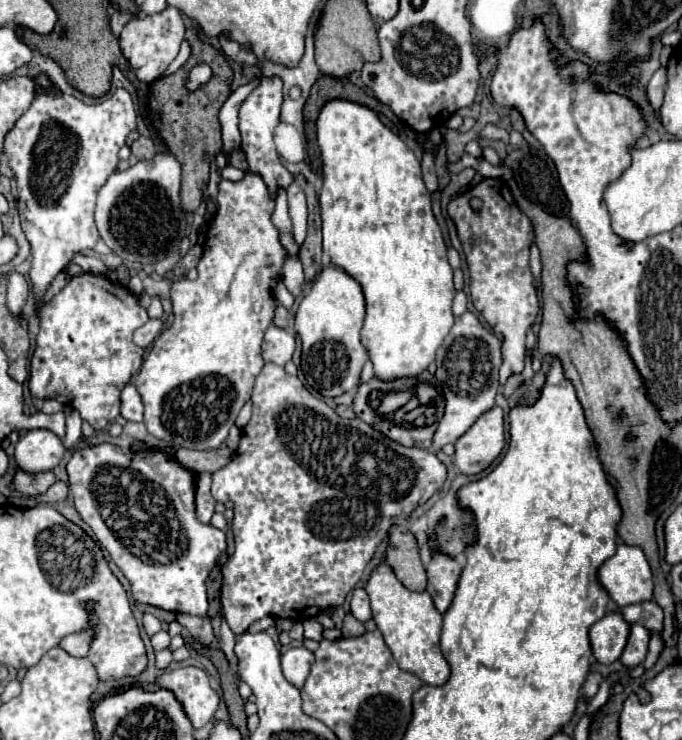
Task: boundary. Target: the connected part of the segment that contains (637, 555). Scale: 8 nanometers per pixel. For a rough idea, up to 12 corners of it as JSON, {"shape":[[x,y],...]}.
{"shape":[[619,544],[599,582],[621,608],[653,600],[643,550]]}

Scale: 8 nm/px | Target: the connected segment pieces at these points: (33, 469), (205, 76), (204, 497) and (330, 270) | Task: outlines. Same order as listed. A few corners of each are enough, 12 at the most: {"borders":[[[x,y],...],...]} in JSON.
{"borders":[[[29,430],[15,446],[29,474],[53,470],[65,448],[51,430]],[[199,64],[187,78],[187,88],[195,90],[211,78],[211,68]],[[211,472],[197,476],[195,506],[201,522],[211,520]],[[329,264],[301,300],[301,370],[321,396],[359,384],[365,296]]]}

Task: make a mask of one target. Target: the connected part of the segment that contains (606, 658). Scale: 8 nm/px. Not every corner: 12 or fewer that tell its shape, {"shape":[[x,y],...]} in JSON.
{"shape":[[619,612],[589,630],[593,656],[601,664],[619,660],[629,624]]}

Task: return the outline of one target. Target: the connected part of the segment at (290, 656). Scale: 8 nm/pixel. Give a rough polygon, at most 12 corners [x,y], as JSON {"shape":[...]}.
{"shape":[[287,648],[281,656],[285,678],[301,688],[311,670],[313,652]]}

